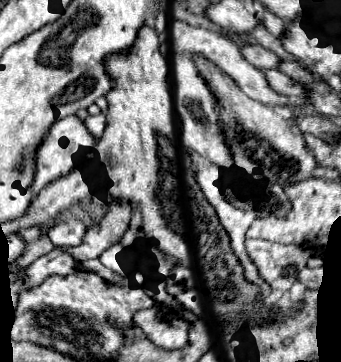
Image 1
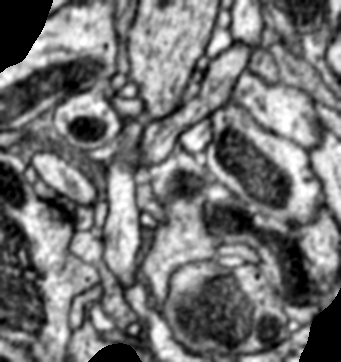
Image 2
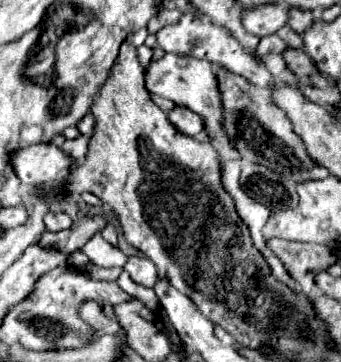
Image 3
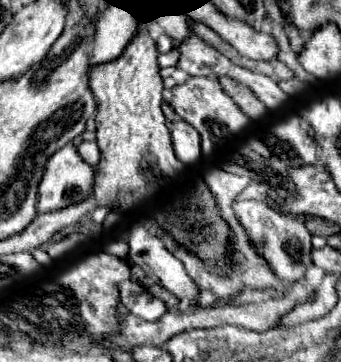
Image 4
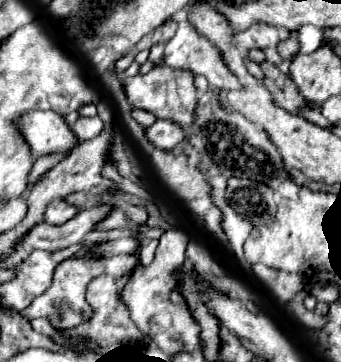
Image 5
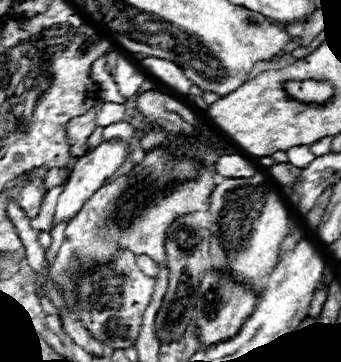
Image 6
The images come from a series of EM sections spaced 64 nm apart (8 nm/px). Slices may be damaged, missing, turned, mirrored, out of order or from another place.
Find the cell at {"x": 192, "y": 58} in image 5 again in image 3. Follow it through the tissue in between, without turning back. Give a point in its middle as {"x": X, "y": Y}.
{"x": 193, "y": 37}

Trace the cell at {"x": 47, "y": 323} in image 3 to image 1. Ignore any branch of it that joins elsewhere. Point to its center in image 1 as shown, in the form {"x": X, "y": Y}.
{"x": 83, "y": 316}

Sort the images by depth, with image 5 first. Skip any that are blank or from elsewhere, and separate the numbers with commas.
5, 3, 1, 4, 6, 2

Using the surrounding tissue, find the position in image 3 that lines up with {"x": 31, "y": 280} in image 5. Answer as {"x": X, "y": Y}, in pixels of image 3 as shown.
{"x": 20, "y": 291}

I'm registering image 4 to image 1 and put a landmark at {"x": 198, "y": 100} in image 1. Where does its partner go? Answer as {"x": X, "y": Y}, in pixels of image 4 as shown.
{"x": 223, "y": 122}

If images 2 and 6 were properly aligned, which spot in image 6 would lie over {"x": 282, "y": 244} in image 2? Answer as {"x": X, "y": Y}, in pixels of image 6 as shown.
{"x": 190, "y": 297}

